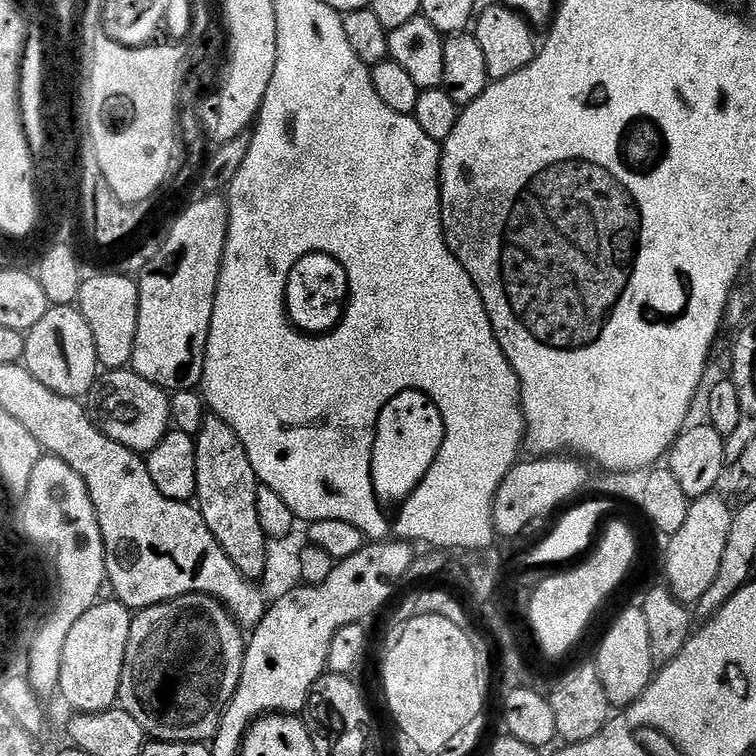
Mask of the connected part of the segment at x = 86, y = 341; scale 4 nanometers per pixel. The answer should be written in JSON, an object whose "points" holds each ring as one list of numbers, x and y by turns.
{"points":[[52,306,48,313,27,332,24,338,25,368,42,382,42,386,50,386,54,394,73,398,87,397,92,384,98,375,96,351,94,350,94,334,90,334,90,326,86,326,86,318,76,306]]}

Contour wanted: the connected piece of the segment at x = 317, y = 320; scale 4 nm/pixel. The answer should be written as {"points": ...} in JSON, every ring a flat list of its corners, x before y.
{"points":[[321,252,304,255,288,272,285,284,285,311,289,321,307,335,321,335,331,331,343,316,348,295,348,279,336,259]]}

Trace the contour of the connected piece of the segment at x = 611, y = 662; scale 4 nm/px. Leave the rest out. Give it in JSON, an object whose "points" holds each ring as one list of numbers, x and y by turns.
{"points":[[638,606,628,608,612,624,612,629,604,636,604,641,600,644,600,649,594,657,596,673,600,675,602,690,606,692,606,698,613,709,623,710,628,705,633,704,652,682,654,675,654,665,650,658,650,634,646,631,646,618]]}

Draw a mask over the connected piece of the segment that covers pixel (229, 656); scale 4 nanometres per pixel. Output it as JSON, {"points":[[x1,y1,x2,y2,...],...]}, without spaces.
{"points":[[179,596,158,606,141,608,132,617,130,638,126,642,126,658,120,675,119,707,135,718,138,726,153,741,211,741,218,730,224,707,230,702,240,681,244,665,246,636,228,609,213,596]]}

